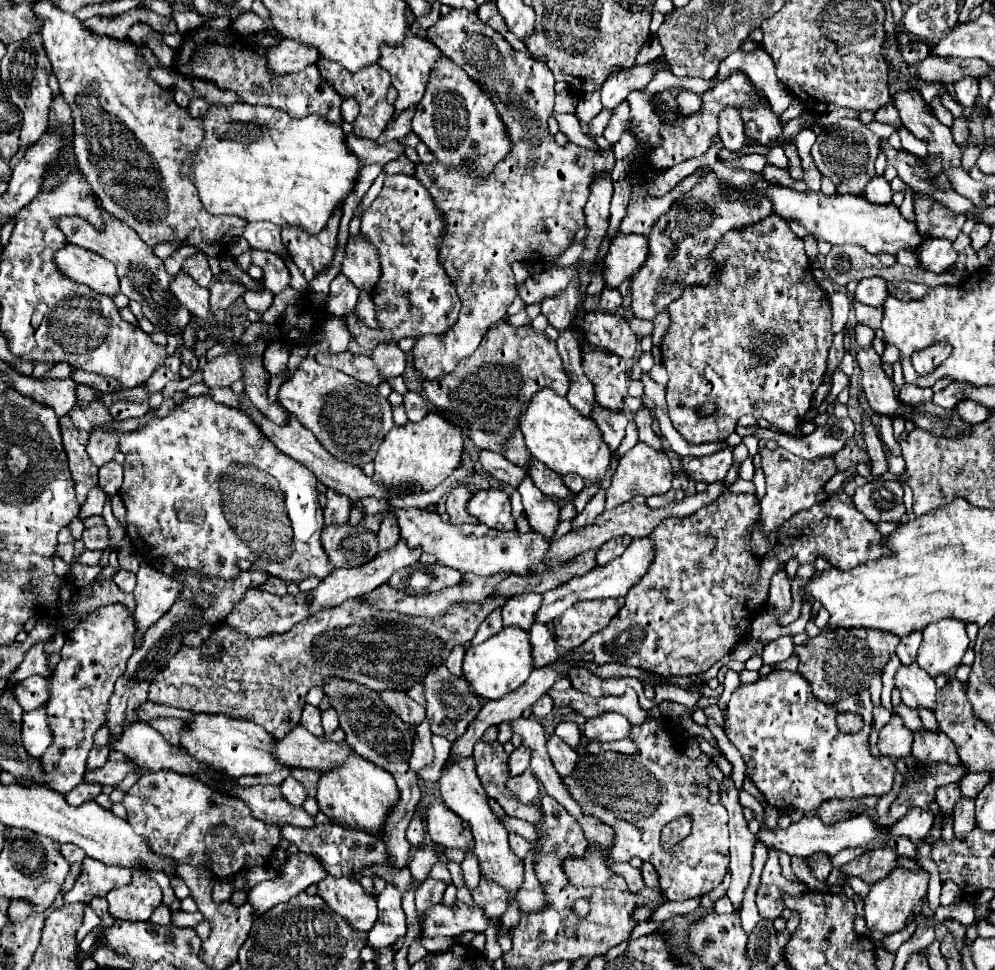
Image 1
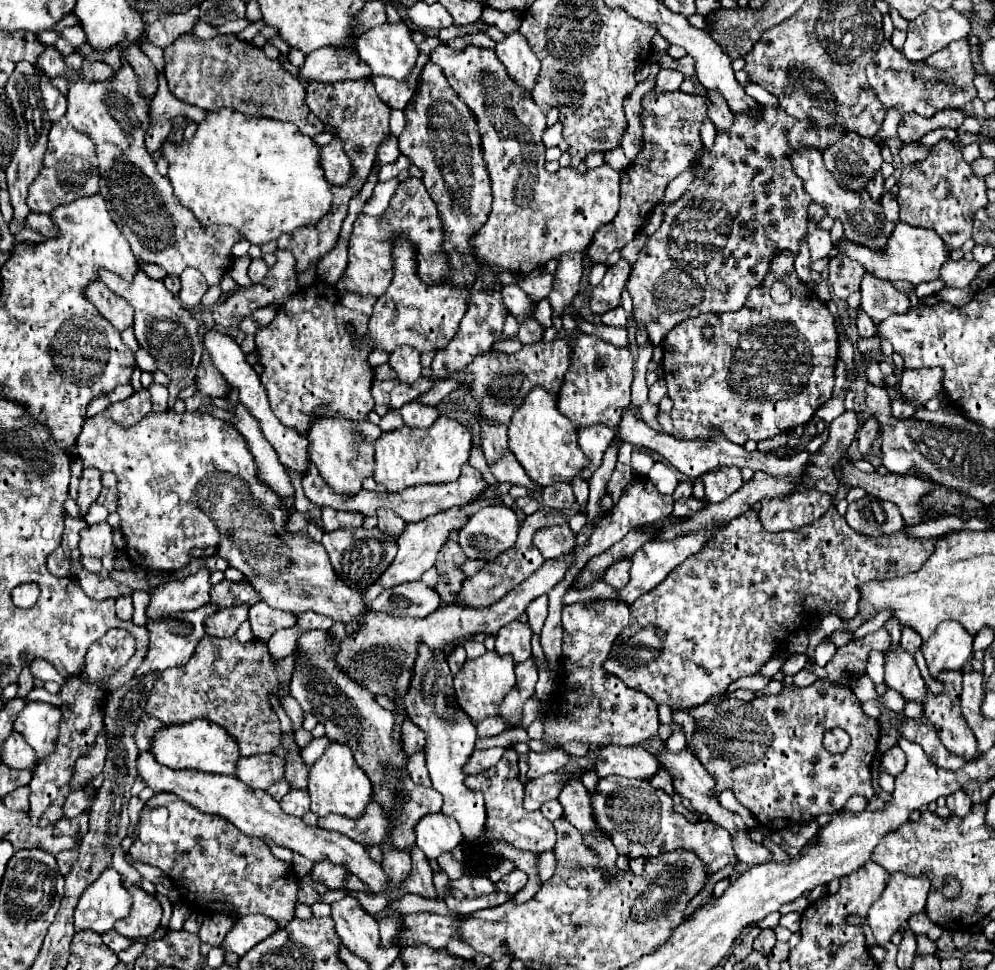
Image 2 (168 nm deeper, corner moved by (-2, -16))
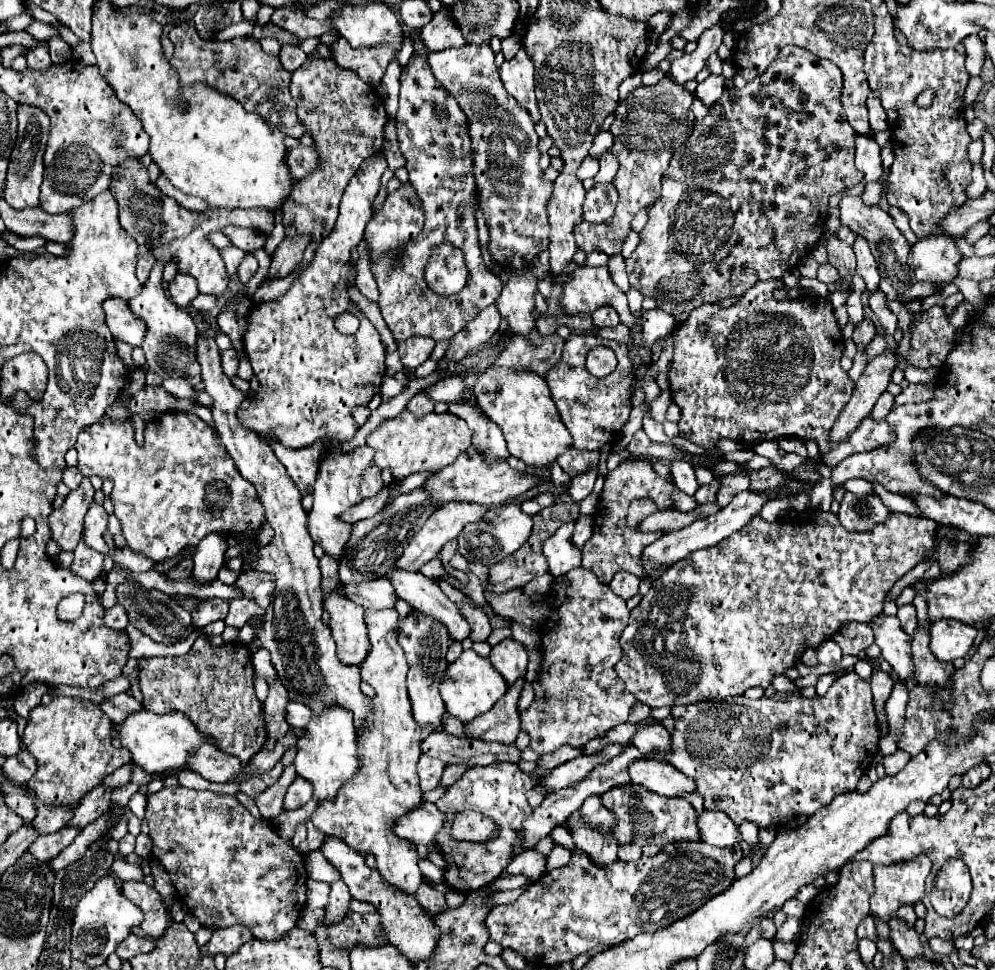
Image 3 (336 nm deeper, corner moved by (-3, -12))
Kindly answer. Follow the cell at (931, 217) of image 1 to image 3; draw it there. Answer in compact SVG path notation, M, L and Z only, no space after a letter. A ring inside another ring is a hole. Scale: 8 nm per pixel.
M886 4L874 8L874 16L876 34L864 52L864 70L870 90L882 100L892 130L896 160L886 178L886 198L890 206L898 206L908 214L910 228L922 238L934 232L950 210L960 208L968 200L966 186L970 184L972 164L966 156L966 146L972 138L966 132L962 110L964 90L970 80L964 66L966 50L962 44L957 44L946 50L914 52L896 42L892 16ZM928 86L934 88L936 98L928 110L922 110L914 100Z

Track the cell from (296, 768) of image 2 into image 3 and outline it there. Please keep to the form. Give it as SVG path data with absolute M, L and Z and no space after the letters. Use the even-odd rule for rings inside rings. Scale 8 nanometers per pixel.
M280 680L270 682L270 694L262 704L268 734L288 734L290 726L286 722L286 704L288 704L288 690L282 686Z

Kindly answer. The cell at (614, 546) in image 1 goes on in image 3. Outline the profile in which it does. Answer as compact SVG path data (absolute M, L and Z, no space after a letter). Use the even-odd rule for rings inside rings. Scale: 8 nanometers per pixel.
M616 572L616 576L612 578L612 582L608 584L610 590L618 596L622 596L624 600L628 600L630 596L638 594L638 584L640 584L640 578L638 576L632 576L630 572Z

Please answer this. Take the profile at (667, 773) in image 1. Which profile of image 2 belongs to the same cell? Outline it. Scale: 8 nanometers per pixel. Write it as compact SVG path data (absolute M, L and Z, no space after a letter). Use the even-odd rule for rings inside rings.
M607 776L599 780L597 792L591 796L593 814L601 832L613 840L613 846L619 854L627 858L653 858L663 852L685 848L703 858L709 874L737 862L729 832L725 828L713 822L689 822L683 814L675 812L673 800L657 800L653 792L653 786L641 780L629 780L621 776Z

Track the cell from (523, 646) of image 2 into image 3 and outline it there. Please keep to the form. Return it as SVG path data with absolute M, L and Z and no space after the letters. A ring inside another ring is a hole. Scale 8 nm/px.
M506 638L500 644L492 646L490 662L506 678L508 684L514 684L520 676L526 674L528 652L524 644L516 642L514 638Z

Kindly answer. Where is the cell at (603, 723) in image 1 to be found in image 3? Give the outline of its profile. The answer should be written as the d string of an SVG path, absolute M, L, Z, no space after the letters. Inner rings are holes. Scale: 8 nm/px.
M632 760L628 764L628 774L632 784L650 788L652 792L658 792L662 796L680 796L682 792L690 794L696 790L694 780L676 770L672 764L660 760Z

